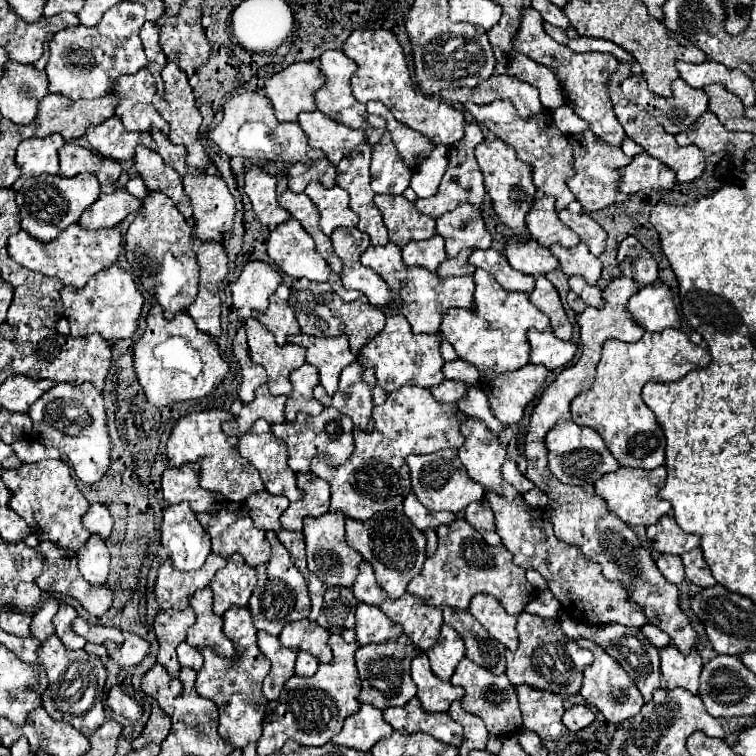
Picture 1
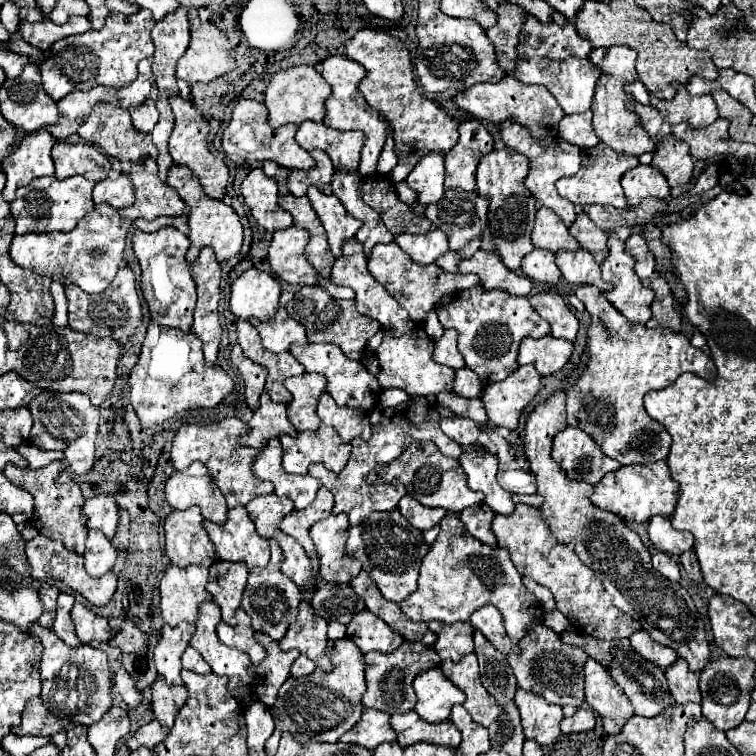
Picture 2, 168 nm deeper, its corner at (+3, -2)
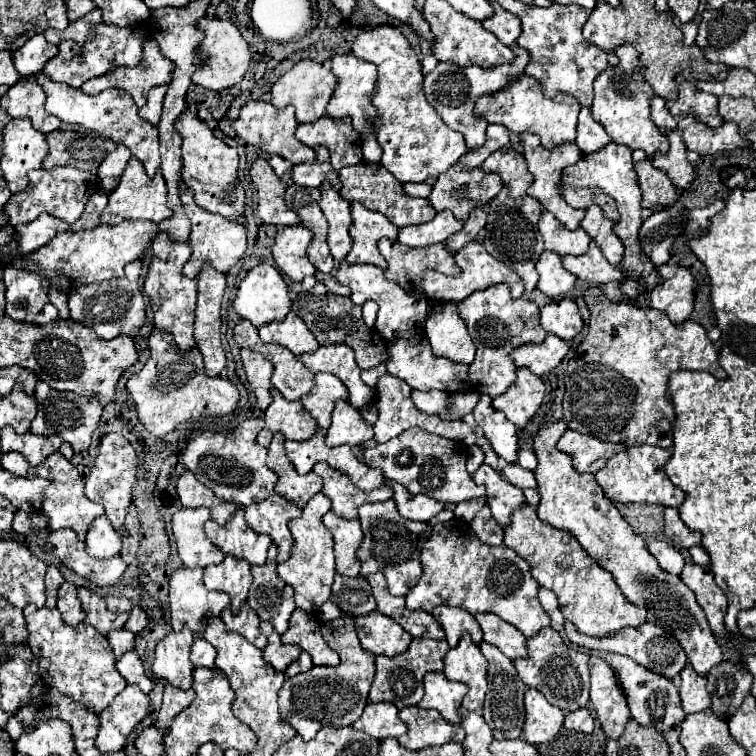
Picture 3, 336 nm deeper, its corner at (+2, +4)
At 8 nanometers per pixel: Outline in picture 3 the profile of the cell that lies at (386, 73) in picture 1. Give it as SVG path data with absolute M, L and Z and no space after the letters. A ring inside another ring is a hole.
M378 26L360 34L352 42L352 54L378 66L374 106L378 108L378 144L382 148L380 164L400 182L424 182L428 176L446 172L468 150L464 136L448 128L432 110L422 88L422 66L408 40L396 26Z

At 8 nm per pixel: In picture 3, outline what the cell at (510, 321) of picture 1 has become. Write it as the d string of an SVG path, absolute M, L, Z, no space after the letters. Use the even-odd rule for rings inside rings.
M496 284L486 290L474 292L456 304L466 328L476 344L476 358L470 364L470 380L478 392L500 396L516 380L516 364L512 360L512 350L526 342L544 342L546 332L540 324L538 304L528 298L512 298L506 284Z

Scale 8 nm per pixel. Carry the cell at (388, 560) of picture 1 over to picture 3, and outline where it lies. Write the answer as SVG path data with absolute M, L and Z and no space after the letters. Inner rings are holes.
M392 500L360 506L358 520L364 532L362 544L356 550L356 556L362 564L362 576L382 572L388 580L388 590L394 596L406 596L408 590L416 586L422 576L420 552L424 542L430 538L430 526L424 522L412 522L402 518Z

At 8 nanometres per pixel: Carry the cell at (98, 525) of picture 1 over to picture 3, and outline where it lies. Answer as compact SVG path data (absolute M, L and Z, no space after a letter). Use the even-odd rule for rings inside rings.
M106 434L100 442L100 452L96 456L96 464L90 472L90 476L86 478L86 488L84 494L92 500L104 506L106 510L106 518L110 520L110 524L120 530L124 524L124 516L126 510L130 506L130 492L132 492L132 484L136 480L136 452L132 448L132 444L120 436L120 434Z

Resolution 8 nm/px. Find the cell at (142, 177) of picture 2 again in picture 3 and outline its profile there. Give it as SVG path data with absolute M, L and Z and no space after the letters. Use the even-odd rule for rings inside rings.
M130 158L128 166L120 178L118 188L108 196L108 206L102 212L102 222L104 224L120 224L122 220L134 220L134 218L142 218L142 220L152 220L152 222L162 222L166 218L172 216L172 210L166 206L166 184L160 172L154 174L154 178L150 178L142 166L142 162L138 158Z

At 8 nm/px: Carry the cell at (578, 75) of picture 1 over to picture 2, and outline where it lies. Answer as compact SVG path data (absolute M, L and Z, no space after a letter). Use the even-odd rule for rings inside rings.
M611 46L611 48L595 48L591 52L591 62L597 64L603 74L597 80L595 96L593 96L593 128L595 134L601 138L603 144L611 146L615 152L627 152L633 156L641 156L645 152L655 152L655 142L649 142L649 134L645 128L641 128L637 112L633 110L635 98L623 90L625 84L633 82L637 78L635 72L635 58L637 52L627 46Z

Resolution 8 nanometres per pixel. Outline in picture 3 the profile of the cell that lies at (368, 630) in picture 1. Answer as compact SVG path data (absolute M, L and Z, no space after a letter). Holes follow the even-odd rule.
M376 610L354 618L354 622L362 648L372 654L396 656L404 652L412 640L412 636L400 624Z

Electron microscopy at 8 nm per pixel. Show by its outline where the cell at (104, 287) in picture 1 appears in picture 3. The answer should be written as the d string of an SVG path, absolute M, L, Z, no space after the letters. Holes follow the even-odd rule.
M136 260L136 262L128 264L124 268L124 272L126 274L122 278L104 280L100 284L84 284L84 286L78 286L76 290L72 290L70 300L68 300L70 302L70 318L74 322L80 322L80 324L92 328L100 338L106 338L106 340L116 338L120 334L138 336L138 330L146 318L146 304L144 304L140 286L138 286L142 262Z

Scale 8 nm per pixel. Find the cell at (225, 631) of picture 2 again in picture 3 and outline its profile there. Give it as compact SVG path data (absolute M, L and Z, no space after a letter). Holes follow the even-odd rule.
M244 602L240 606L240 612L238 614L232 614L230 608L226 608L220 618L224 620L226 628L230 632L236 632L240 636L244 636L248 642L252 642L254 646L258 646L260 650L264 650L266 646L266 636L258 630L258 624L260 624L260 618L256 616L256 612Z

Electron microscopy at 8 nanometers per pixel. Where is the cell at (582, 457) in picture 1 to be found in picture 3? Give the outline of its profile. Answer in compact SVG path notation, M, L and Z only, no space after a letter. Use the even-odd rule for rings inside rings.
M566 430L564 436L558 440L556 448L572 456L574 468L578 472L592 472L592 474L602 470L608 458L624 450L624 446L620 444L606 444L594 436L586 436L574 430Z

